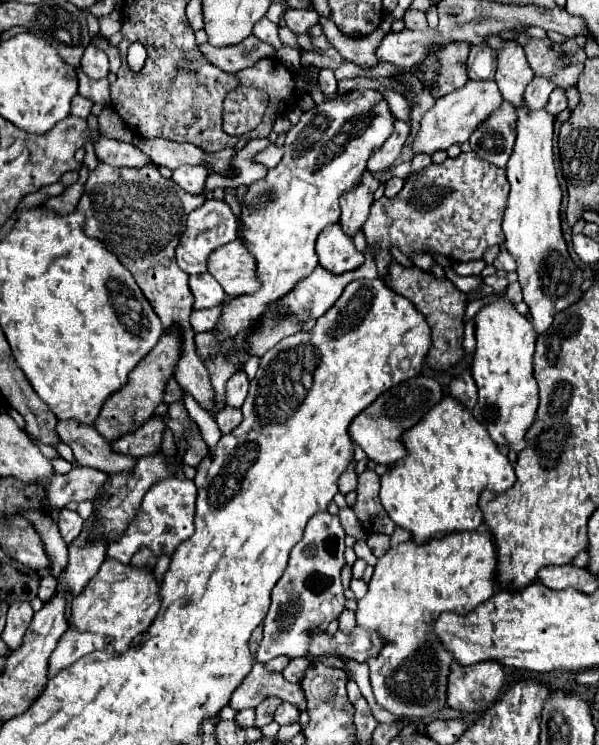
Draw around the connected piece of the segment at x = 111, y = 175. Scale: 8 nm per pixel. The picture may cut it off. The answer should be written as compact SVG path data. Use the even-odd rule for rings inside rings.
M98 162L98 168L90 172L90 178L84 186L82 198L76 206L76 212L86 216L84 234L98 238L98 240L106 240L104 242L106 248L112 250L114 254L118 254L120 262L132 272L140 290L152 302L156 314L160 316L162 326L168 328L172 324L178 324L184 330L184 358L180 358L180 366L176 366L176 380L182 386L182 390L192 394L194 400L204 410L214 414L216 392L212 388L208 368L204 366L204 362L200 360L200 356L194 350L194 330L190 328L190 322L188 322L188 316L192 312L192 292L188 286L188 274L184 274L184 270L180 270L176 264L176 246L180 244L182 232L186 230L186 218L194 208L202 206L204 200L206 200L206 196L196 198L196 196L180 190L180 186L176 186L174 180L166 180L158 172L156 166L144 166L144 170L136 170L136 168L114 168L114 166L108 166L104 162Z

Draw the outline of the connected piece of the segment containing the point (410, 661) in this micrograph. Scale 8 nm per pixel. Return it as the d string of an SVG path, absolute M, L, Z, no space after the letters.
M480 530L448 534L424 546L408 540L390 548L378 560L368 592L358 600L356 610L358 620L376 620L370 628L384 640L380 654L368 660L372 692L378 706L398 718L430 718L442 708L448 708L448 674L454 658L436 638L434 622L446 610L470 614L478 604L486 602L496 590L492 570L496 570L494 544Z

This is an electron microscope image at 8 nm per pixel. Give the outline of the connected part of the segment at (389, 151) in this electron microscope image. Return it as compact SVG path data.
M396 120L394 132L392 132L392 136L388 138L388 142L384 142L384 146L382 146L380 150L376 150L376 154L372 154L372 158L368 160L368 170L370 170L372 174L390 170L390 168L394 166L394 162L398 160L400 150L402 150L402 146L404 146L408 134L410 134L410 126L404 124L404 122L400 122L400 120Z

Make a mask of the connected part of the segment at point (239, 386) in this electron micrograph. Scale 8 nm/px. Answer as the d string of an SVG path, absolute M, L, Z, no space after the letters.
M238 370L226 384L226 404L240 408L248 396L248 388L250 388L250 380L246 372Z

